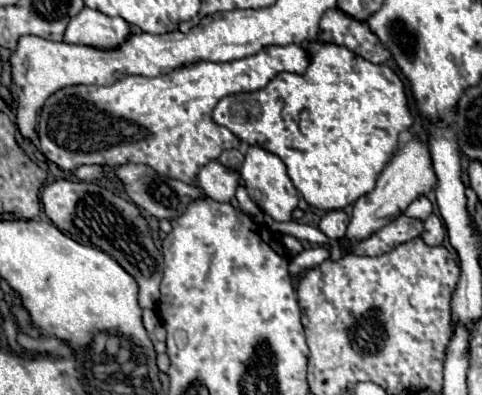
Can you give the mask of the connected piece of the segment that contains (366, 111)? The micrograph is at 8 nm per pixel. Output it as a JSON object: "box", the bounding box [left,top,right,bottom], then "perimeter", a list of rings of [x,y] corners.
{"box":[212,41,412,211],"perimeter":[[[310,41],[306,45],[306,51],[308,51],[308,57],[310,57],[310,63],[308,63],[308,69],[302,75],[298,75],[298,73],[278,73],[264,89],[258,89],[258,91],[252,91],[252,93],[236,93],[236,95],[224,97],[224,103],[218,103],[214,107],[212,121],[218,123],[218,125],[222,125],[222,127],[226,127],[226,129],[230,129],[242,143],[256,145],[256,147],[262,147],[266,151],[276,153],[284,161],[284,165],[288,167],[288,177],[292,179],[294,187],[302,193],[302,197],[306,199],[308,205],[318,207],[318,209],[324,209],[324,211],[344,209],[346,205],[354,203],[360,195],[366,195],[368,191],[374,189],[374,183],[376,183],[378,173],[384,169],[384,165],[388,163],[388,159],[396,151],[398,135],[412,125],[412,115],[408,111],[408,99],[406,99],[404,83],[400,81],[400,77],[390,67],[386,67],[386,65],[374,65],[374,63],[366,61],[364,57],[358,57],[356,53],[348,51],[346,47],[340,47],[340,45],[334,45],[334,43]]]}

